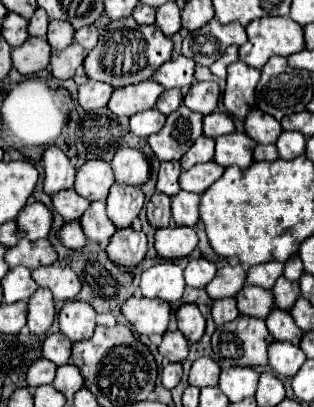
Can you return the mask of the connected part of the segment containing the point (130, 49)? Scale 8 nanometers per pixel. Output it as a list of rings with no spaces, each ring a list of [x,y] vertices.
[[[129,16],[123,20],[113,20],[99,30],[99,42],[93,50],[87,52],[83,68],[91,80],[107,82],[113,88],[121,88],[149,80],[153,72],[171,58],[171,52],[173,52],[171,38],[163,36],[163,32],[159,32],[155,24],[141,26]]]

